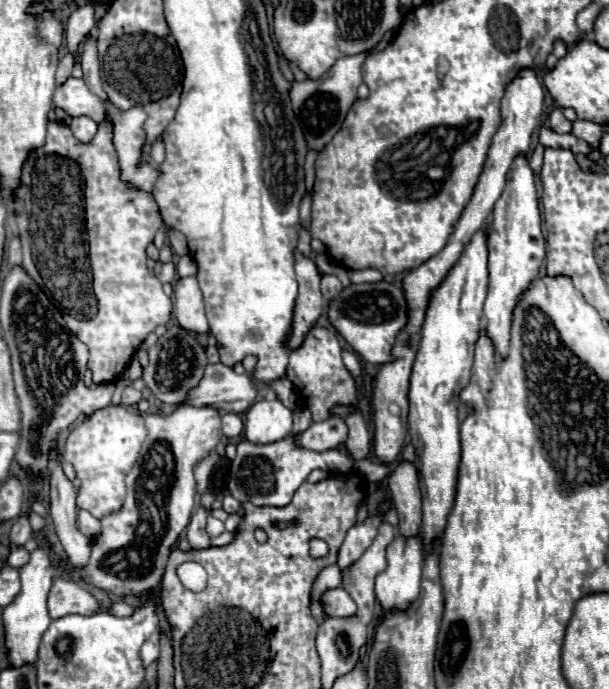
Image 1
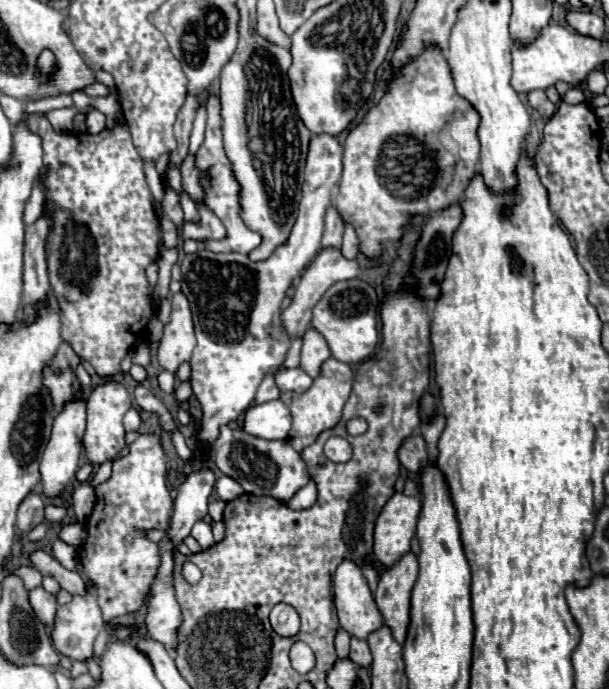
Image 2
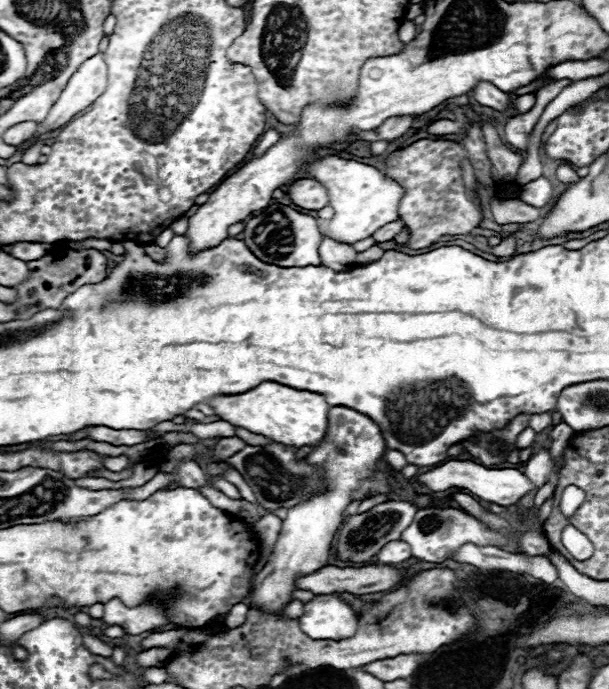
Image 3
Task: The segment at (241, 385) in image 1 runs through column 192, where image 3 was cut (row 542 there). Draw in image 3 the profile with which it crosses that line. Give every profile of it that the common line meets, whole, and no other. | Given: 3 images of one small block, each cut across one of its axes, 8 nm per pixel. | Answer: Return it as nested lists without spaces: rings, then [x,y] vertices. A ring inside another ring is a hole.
[[[400,540],[400,542],[388,542],[388,546],[384,546],[384,550],[380,550],[380,554],[376,556],[380,564],[402,564],[412,554],[410,554],[410,546],[404,540]]]

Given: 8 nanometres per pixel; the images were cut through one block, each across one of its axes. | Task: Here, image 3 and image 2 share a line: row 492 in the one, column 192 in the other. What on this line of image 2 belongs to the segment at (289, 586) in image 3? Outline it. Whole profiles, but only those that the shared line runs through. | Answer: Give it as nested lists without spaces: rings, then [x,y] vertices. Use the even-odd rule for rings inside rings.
[[[182,292],[172,294],[172,314],[170,324],[164,326],[164,336],[158,348],[158,362],[164,370],[176,372],[178,366],[190,360],[192,350],[196,346],[194,324],[190,314],[190,304]]]

